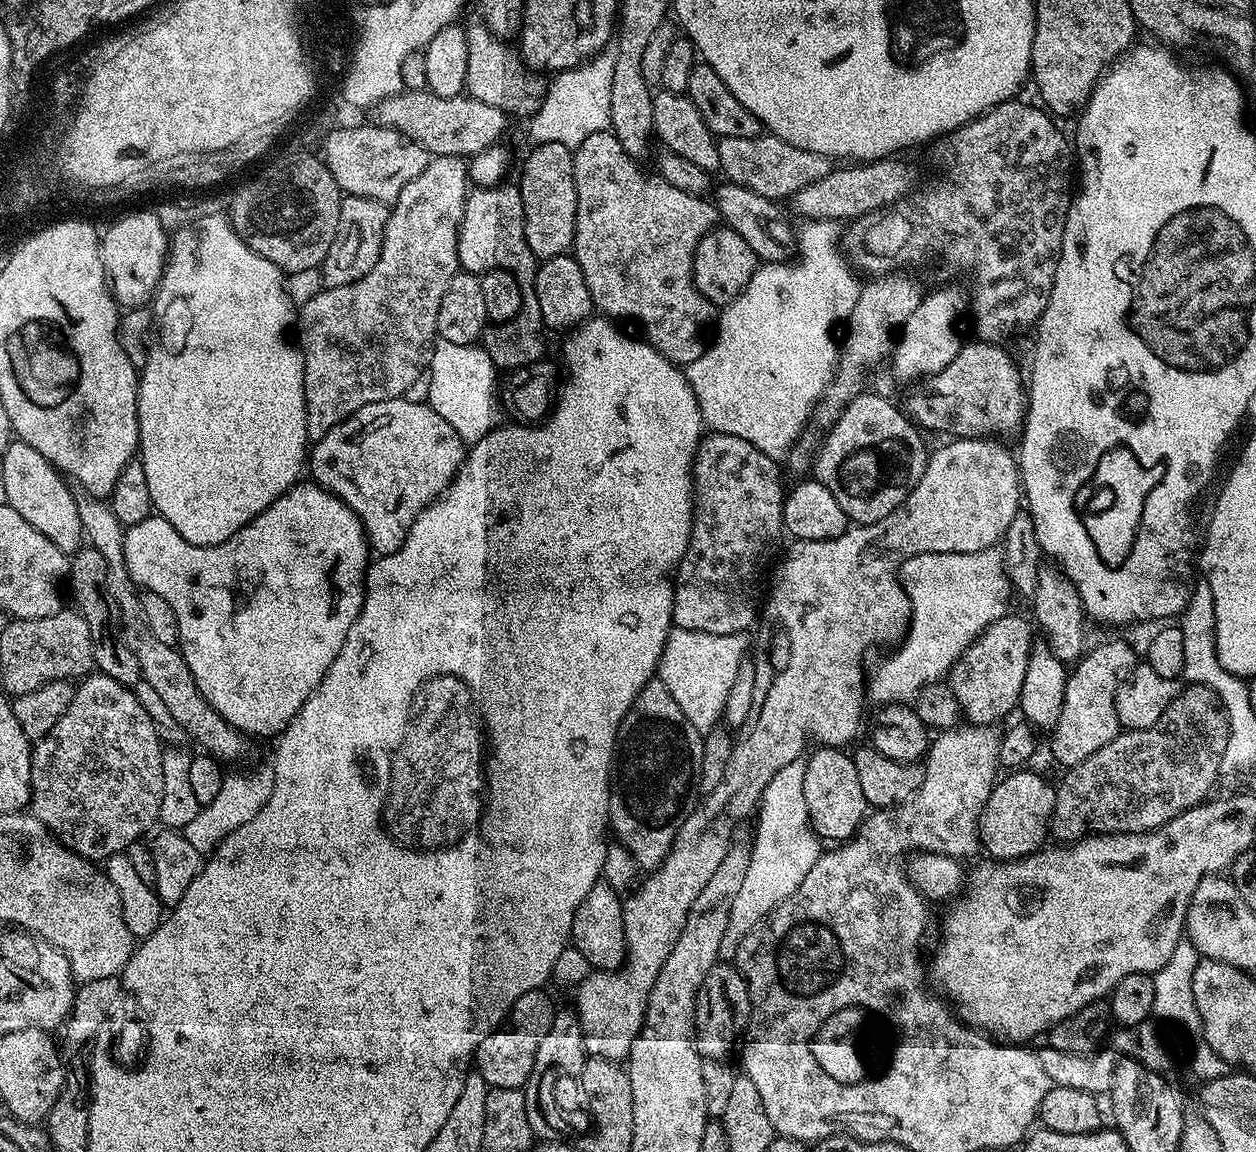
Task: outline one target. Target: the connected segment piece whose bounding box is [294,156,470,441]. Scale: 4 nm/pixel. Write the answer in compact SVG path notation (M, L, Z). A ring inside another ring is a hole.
M438 156L429 159L426 170L414 178L414 182L406 182L402 194L398 194L396 203L391 205L386 230L382 238L382 250L378 262L374 262L374 270L358 282L350 282L346 286L334 286L325 288L324 291L314 294L310 302L299 305L298 319L295 321L295 331L300 331L298 347L304 355L304 393L306 394L306 426L309 437L313 441L322 439L331 428L338 426L344 420L348 420L362 406L373 404L374 402L386 402L387 400L399 400L416 384L416 379L425 375L430 363L430 357L434 345L437 343L436 323L438 322L438 306L442 306L442 298L450 286L450 282L455 278L456 273L461 271L460 259L458 258L458 230L464 217L464 204L468 201L470 191L470 181L465 161L459 156Z

